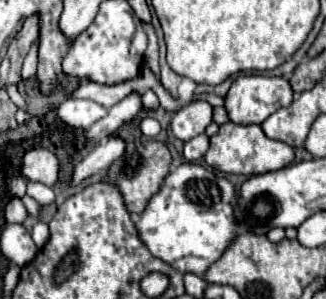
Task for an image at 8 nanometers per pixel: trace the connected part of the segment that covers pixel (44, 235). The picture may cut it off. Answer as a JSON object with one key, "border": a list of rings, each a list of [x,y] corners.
{"border":[[[36,223],[34,225],[34,229],[32,229],[32,239],[34,239],[34,243],[38,245],[38,247],[42,247],[42,245],[46,245],[46,241],[48,241],[48,225],[46,223]]]}

